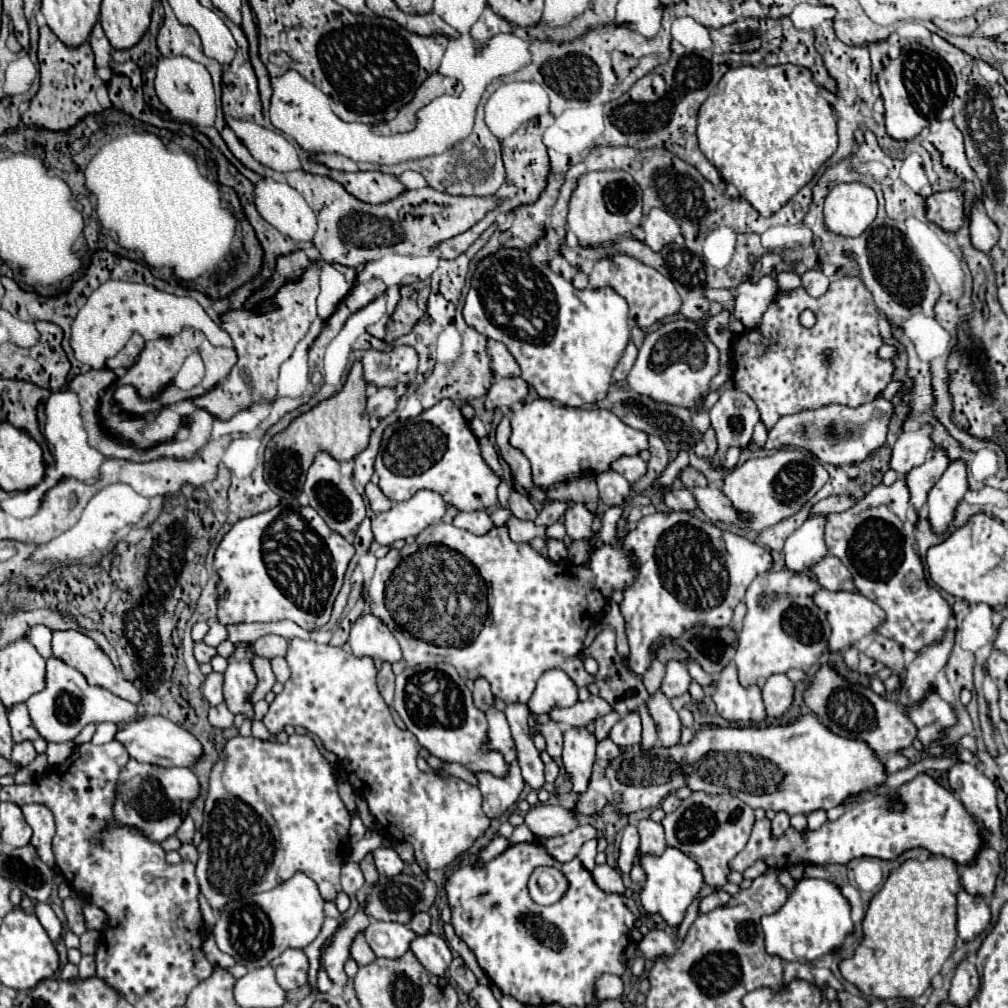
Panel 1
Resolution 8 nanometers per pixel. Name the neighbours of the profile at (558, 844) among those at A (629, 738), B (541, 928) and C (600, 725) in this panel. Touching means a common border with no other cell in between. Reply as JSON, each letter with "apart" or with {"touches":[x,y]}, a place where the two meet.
{"A":"apart","B":{"touches":[555,858]},"C":"apart"}

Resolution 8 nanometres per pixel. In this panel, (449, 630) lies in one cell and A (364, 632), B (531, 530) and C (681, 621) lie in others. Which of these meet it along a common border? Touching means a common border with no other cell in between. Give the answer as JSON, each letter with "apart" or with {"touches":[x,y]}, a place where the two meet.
{"A":{"touches":[387,627]},"B":{"touches":[511,538]},"C":{"touches":[637,559]}}

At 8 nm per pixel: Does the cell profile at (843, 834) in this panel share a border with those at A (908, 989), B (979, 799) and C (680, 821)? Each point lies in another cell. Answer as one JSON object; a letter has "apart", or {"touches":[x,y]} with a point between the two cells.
{"A":{"touches":[949,858]},"B":{"touches":[963,806]},"C":{"touches":[743,848]}}

